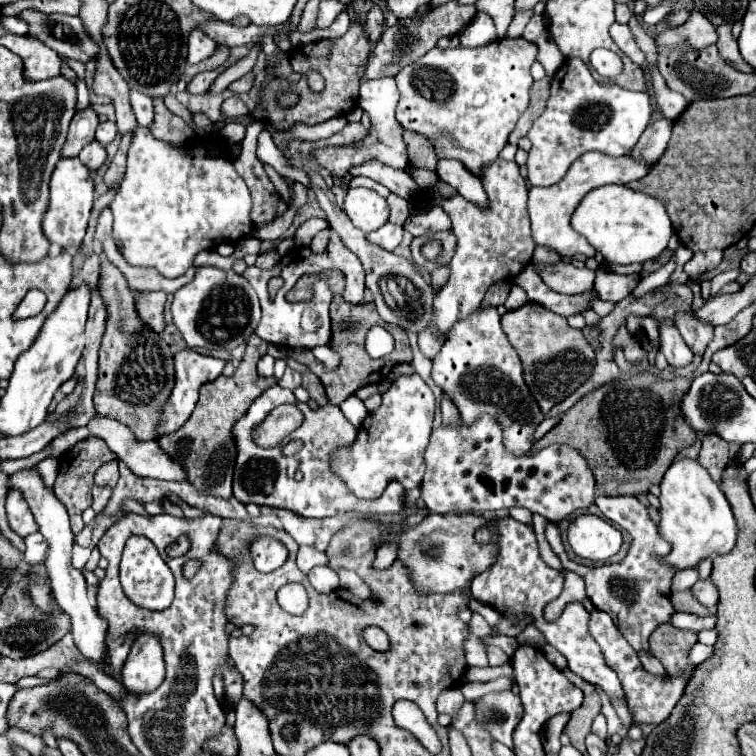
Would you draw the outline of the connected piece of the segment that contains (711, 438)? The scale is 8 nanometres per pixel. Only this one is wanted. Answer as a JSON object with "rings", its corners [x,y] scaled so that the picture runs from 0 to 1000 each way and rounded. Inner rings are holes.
{"rings":[[[935,573],[927,578],[927,597],[922,610],[938,623],[940,634],[946,634],[948,639],[954,639],[954,623],[959,623],[964,604],[967,604],[964,591],[951,575]]]}

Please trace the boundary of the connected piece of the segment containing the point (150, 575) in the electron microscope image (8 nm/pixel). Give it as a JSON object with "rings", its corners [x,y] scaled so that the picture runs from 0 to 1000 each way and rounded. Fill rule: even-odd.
{"rings":[[[171,710],[165,718],[163,729],[163,742],[160,742],[160,774],[165,787],[181,798],[184,803],[200,806],[200,808],[213,808],[221,806],[229,795],[229,779],[231,779],[231,763],[224,753],[224,747],[213,739],[208,731],[205,721],[192,713],[192,710]]]}

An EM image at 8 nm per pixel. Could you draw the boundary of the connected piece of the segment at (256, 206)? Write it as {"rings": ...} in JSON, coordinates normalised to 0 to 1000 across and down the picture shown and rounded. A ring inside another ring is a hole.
{"rings":[[[337,157],[325,169],[325,177],[319,192],[319,205],[308,213],[311,226],[321,234],[327,242],[332,261],[335,261],[335,274],[332,274],[332,290],[337,298],[353,298],[364,290],[364,274],[372,266],[372,258],[356,239],[351,224],[345,221],[345,213],[337,208],[337,194],[340,183],[348,172],[349,160]]]}

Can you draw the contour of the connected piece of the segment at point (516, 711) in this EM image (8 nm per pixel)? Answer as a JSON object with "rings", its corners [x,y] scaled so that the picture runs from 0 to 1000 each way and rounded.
{"rings":[[[676,914],[663,917],[647,917],[636,922],[631,930],[631,951],[642,956],[642,962],[649,967],[649,972],[668,983],[673,991],[679,988],[679,967],[687,959],[692,948],[692,933],[684,919]]]}

